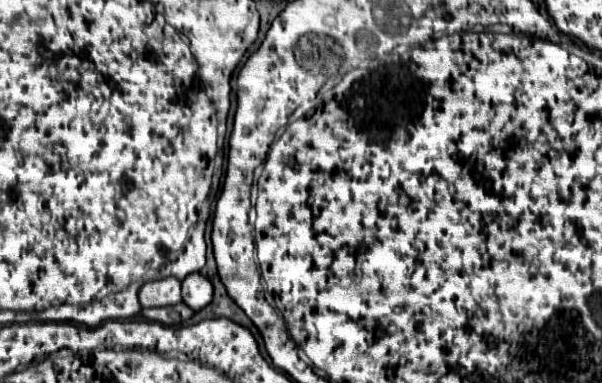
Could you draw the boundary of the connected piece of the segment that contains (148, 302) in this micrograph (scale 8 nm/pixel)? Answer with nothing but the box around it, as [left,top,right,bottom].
[139,278,181,308]

